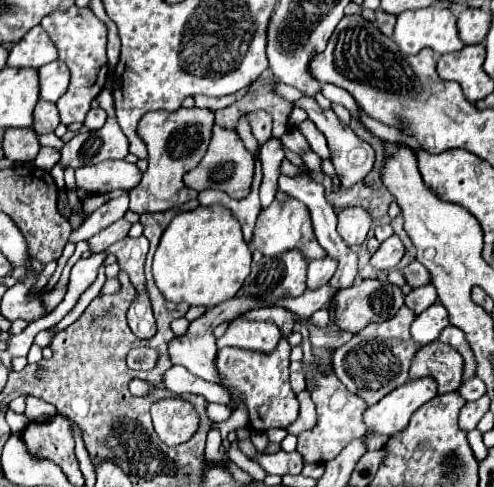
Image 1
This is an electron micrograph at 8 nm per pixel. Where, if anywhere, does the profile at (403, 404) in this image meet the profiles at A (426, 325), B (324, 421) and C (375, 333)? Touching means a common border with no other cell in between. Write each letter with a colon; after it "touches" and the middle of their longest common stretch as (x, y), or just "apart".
A: apart
B: touches (363, 420)
C: touches (388, 393)

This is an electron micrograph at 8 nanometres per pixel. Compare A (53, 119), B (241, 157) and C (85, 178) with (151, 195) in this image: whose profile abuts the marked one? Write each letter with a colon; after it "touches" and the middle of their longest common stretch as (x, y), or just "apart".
A: apart
B: touches (198, 163)
C: touches (138, 183)

